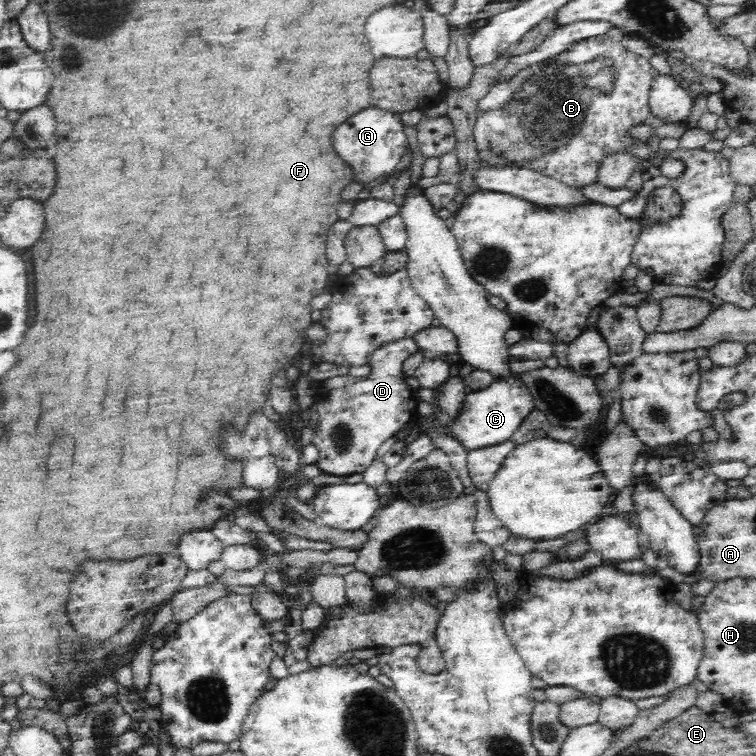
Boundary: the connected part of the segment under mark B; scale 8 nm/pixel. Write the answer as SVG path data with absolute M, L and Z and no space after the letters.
M606 34L593 36L592 38L581 40L579 43L571 44L568 50L562 52L562 54L525 68L511 80L506 80L506 82L496 84L495 87L490 88L479 100L473 128L473 142L476 145L479 160L488 161L489 163L497 165L507 163L528 167L574 188L584 187L597 182L600 160L602 160L606 154L610 154L610 152L618 152L618 150L620 152L629 152L646 160L646 158L649 158L651 152L654 151L653 143L645 143L644 141L638 141L630 137L628 130L630 130L632 126L642 124L642 122L650 116L648 92L654 80L650 70L652 70L652 65L650 65L648 59L642 57L642 55L632 53L626 49L620 41L614 41Z

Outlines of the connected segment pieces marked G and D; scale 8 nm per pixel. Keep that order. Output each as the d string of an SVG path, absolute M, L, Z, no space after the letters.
M372 106L352 116L352 120L344 122L340 128L336 128L336 136L332 138L341 159L355 169L355 181L362 183L390 175L398 166L407 147L407 137L402 121L390 111Z
M404 338L394 344L384 344L384 348L378 348L368 360L372 366L370 374L364 377L352 377L351 375L334 376L320 380L318 389L314 391L313 402L315 415L319 420L314 430L313 443L319 449L318 462L315 462L321 472L334 476L350 476L350 474L362 474L366 467L374 460L376 450L384 444L388 438L396 437L408 422L417 416L417 401L415 392L404 382L402 375L402 362L412 354L420 351L414 338Z

